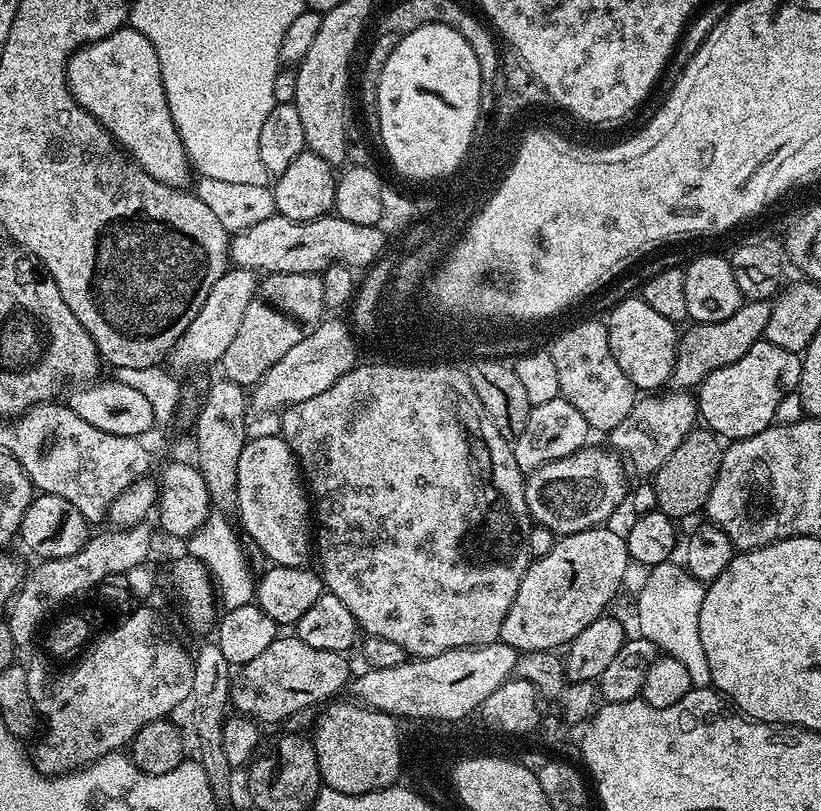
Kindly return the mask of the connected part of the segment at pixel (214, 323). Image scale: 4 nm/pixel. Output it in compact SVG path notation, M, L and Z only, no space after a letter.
M229 267L228 271L222 274L222 278L214 282L210 294L206 294L206 302L202 302L202 310L198 310L194 322L190 322L186 334L182 334L182 338L178 338L178 342L172 347L171 367L180 373L188 372L191 368L204 368L207 364L219 365L230 341L234 339L234 334L238 334L242 314L246 314L246 306L250 306L250 302L256 297L257 287L257 273L245 268Z

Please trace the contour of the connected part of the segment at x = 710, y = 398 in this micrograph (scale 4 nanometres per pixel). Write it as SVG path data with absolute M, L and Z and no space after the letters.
M763 338L754 342L754 346L750 346L742 358L738 358L738 362L722 366L722 370L714 370L714 374L710 374L698 386L699 419L709 432L728 442L745 440L771 428L784 395L797 387L800 368L801 357L797 353L782 350L782 346L774 346Z

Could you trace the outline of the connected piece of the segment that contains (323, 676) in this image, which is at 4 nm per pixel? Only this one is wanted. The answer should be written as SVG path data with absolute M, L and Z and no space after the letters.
M294 634L277 635L276 640L270 642L270 646L266 646L258 658L254 658L254 662L246 662L235 673L231 681L231 707L239 715L264 726L288 720L299 708L308 708L311 704L323 705L339 697L336 695L343 688L345 691L349 687L353 672L348 659L342 652L314 650L314 646L306 646L306 642Z

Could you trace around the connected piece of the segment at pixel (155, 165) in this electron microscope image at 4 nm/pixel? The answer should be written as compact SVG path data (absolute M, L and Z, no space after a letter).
M130 26L118 29L101 40L86 44L73 52L68 60L68 89L82 108L95 118L130 156L136 160L151 177L172 188L187 185L190 163L182 138L172 121L172 111L162 86L162 66L158 66L158 54L150 46L150 38Z

